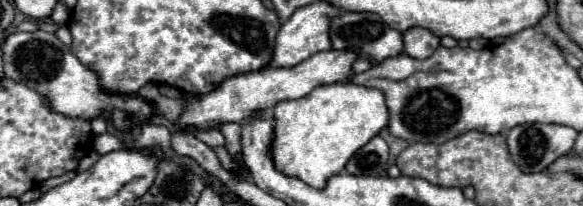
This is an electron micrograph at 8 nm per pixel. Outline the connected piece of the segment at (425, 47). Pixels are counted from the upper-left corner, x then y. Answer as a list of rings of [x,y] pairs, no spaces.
[[[413,27],[403,33],[403,43],[407,55],[415,59],[427,59],[439,47],[439,37],[429,29]]]

